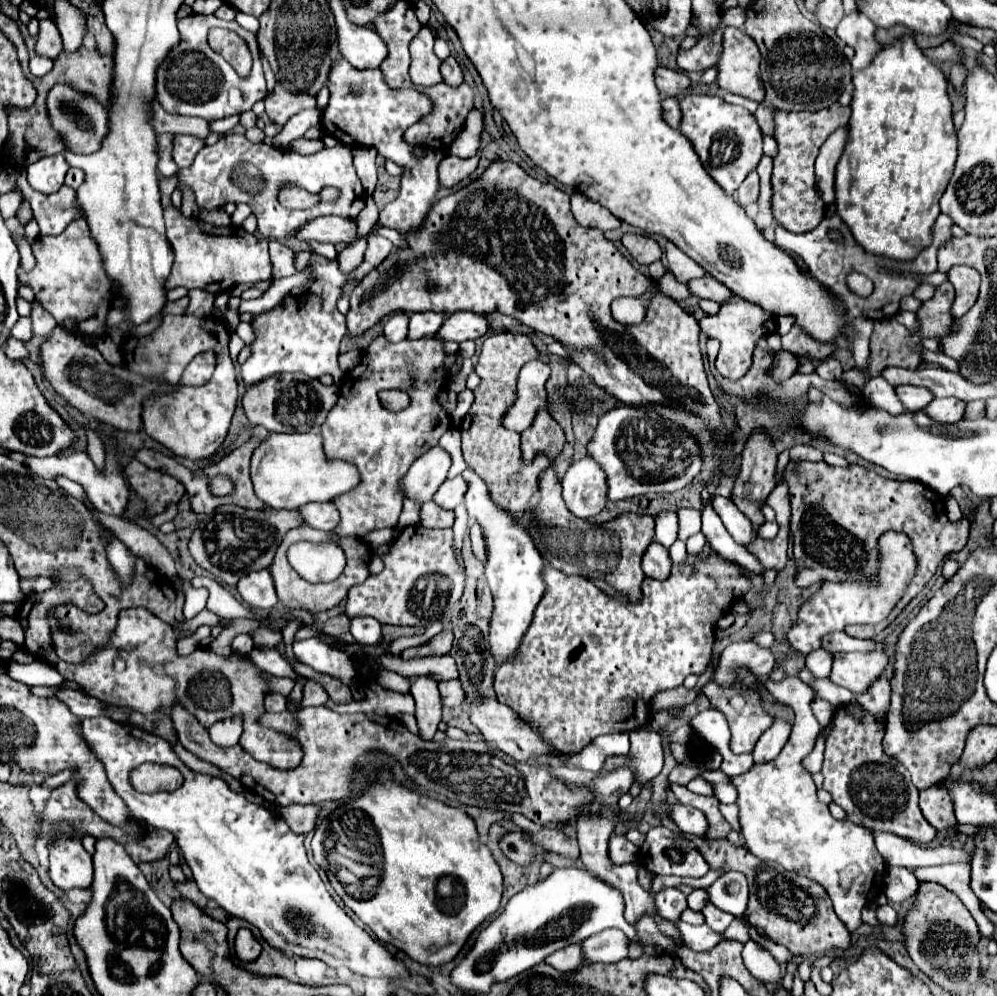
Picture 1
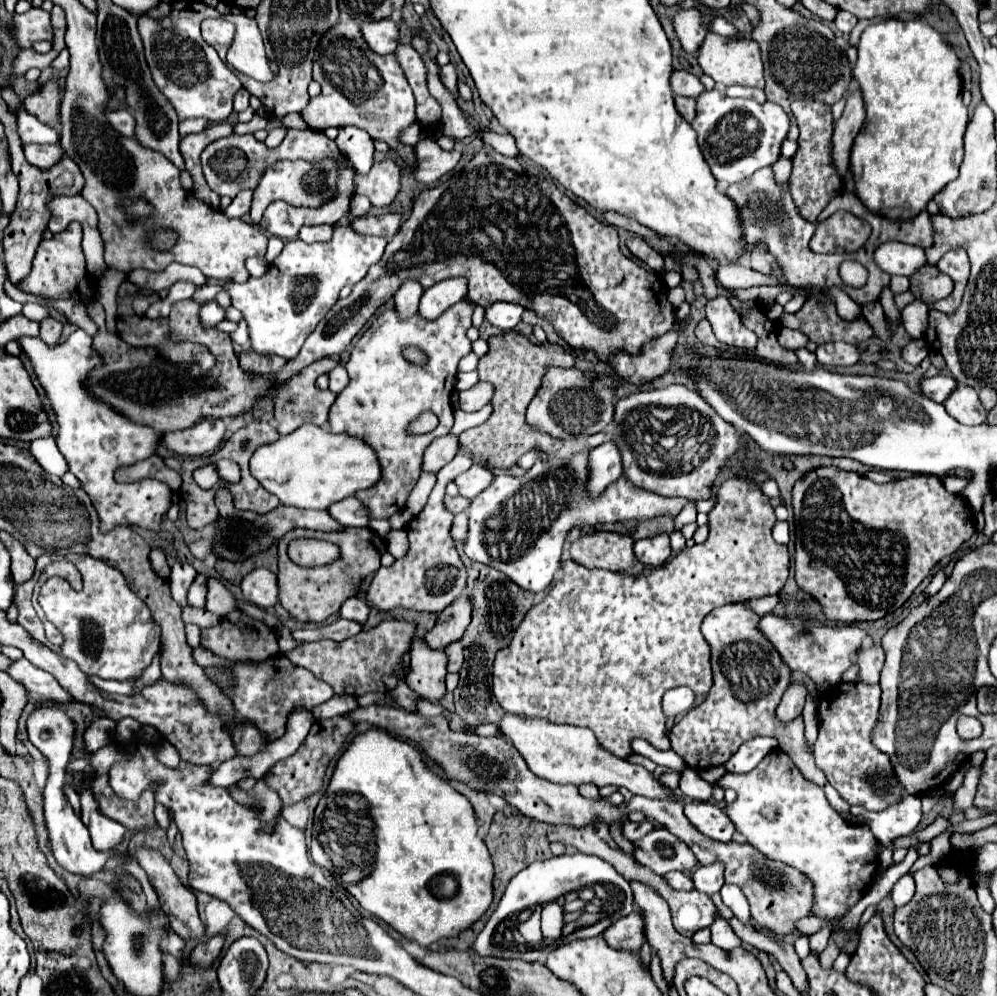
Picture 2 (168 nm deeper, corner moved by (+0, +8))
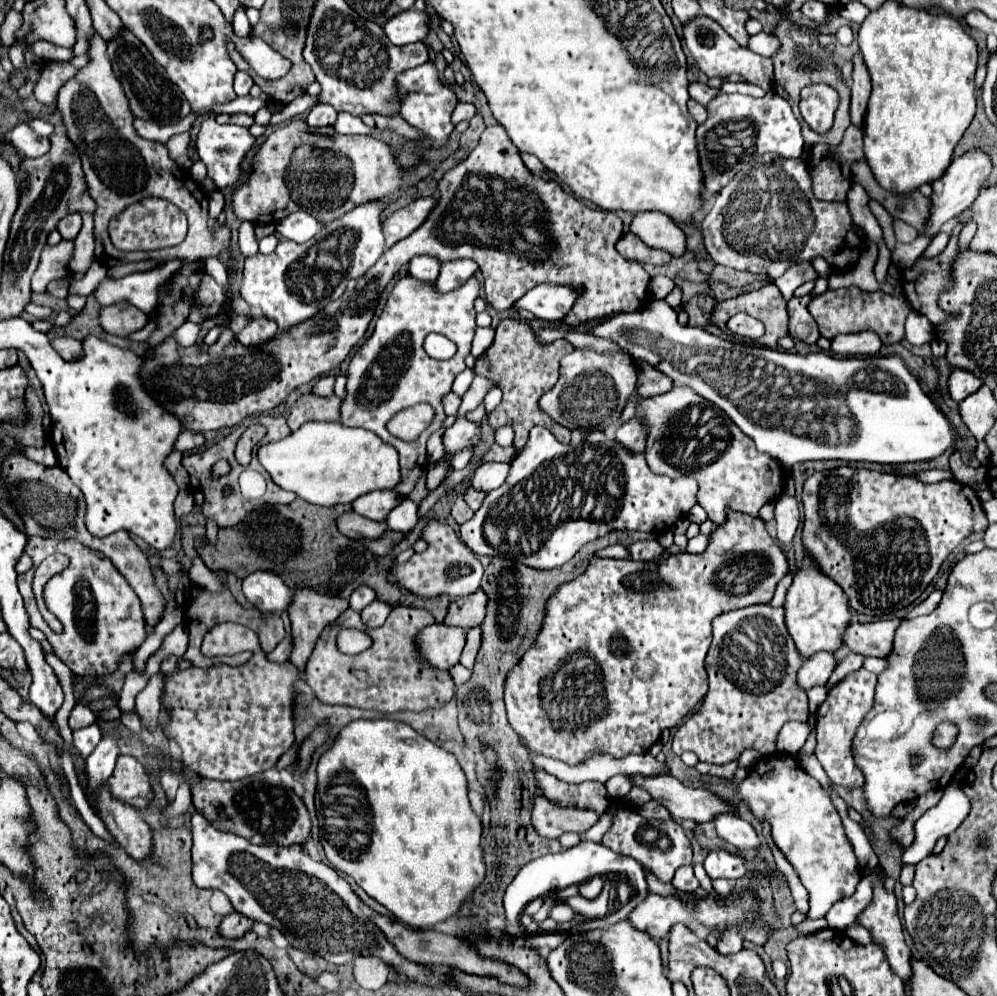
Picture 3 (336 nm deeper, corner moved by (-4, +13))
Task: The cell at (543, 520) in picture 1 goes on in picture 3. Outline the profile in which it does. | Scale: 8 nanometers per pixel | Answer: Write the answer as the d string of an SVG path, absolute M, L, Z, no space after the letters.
M609 545L609 547L605 547L605 549L601 549L601 551L597 551L595 553L597 557L609 557L609 559L629 559L631 555L629 555L629 549L627 547L623 547L623 545Z

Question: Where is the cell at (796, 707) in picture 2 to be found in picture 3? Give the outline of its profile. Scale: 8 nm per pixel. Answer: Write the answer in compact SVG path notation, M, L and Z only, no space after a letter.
M817 653L815 657L807 659L803 663L803 667L799 669L797 673L797 685L803 689L803 691L809 691L811 687L817 687L817 685L825 685L831 671L835 669L835 655L833 653Z

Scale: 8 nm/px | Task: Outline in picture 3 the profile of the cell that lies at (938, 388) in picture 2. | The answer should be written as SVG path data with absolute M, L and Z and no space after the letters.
M955 369L949 375L949 395L953 401L963 401L967 395L975 393L981 387L981 379L977 379L973 373L963 371L963 369Z

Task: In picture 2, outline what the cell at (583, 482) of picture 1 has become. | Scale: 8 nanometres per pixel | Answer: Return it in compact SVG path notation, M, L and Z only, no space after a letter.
M613 440L603 442L591 450L591 478L587 484L589 496L599 496L607 484L615 482L623 472L623 460L617 444Z

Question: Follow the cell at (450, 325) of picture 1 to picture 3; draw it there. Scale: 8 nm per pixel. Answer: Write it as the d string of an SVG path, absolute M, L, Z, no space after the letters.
M539 285L527 291L519 301L513 303L513 311L527 309L535 313L535 317L545 321L561 321L565 313L575 303L575 291L571 287L559 287L559 285Z

